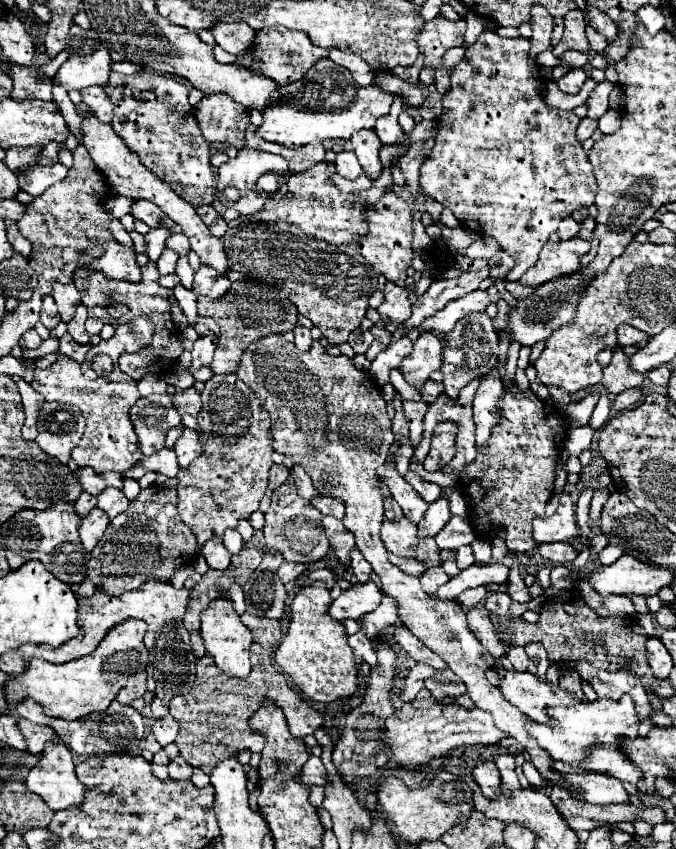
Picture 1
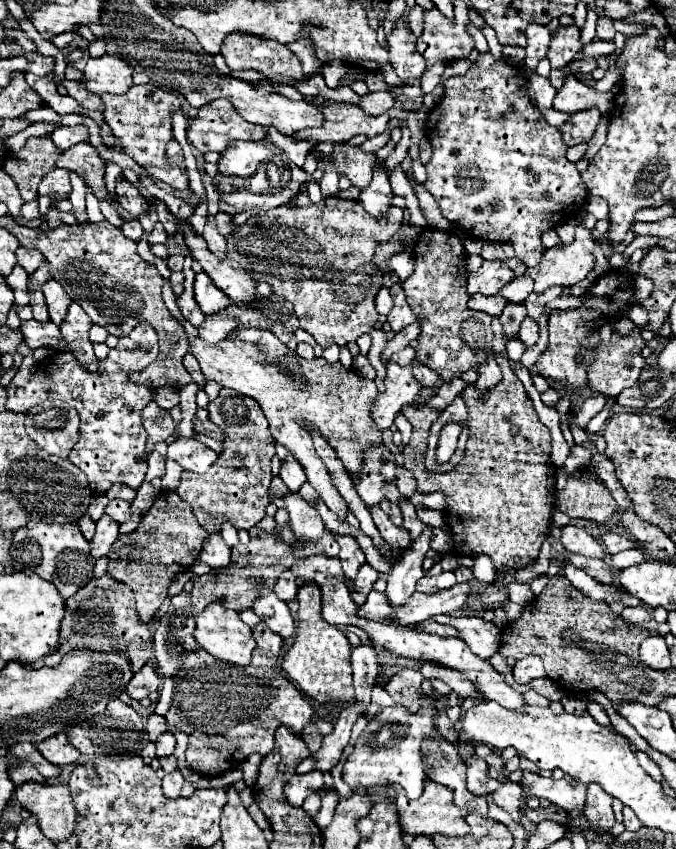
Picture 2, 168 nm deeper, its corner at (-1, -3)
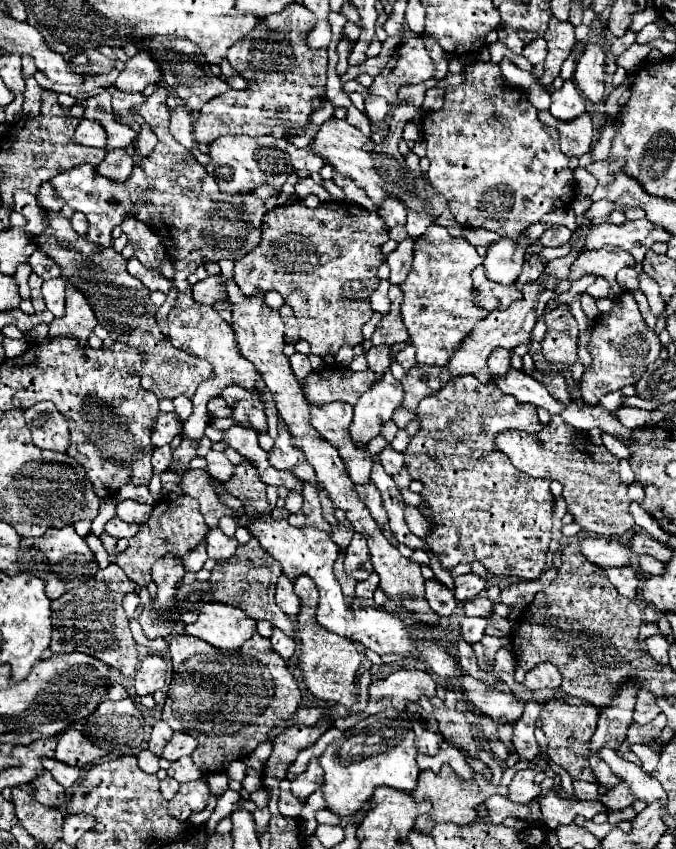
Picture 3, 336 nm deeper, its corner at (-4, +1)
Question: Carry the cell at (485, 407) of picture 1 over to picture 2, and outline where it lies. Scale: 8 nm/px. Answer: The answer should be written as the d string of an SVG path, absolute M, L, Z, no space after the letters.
M489 352L485 364L479 366L479 378L477 378L477 388L481 394L487 394L487 388L501 382L501 370L495 362L495 354Z

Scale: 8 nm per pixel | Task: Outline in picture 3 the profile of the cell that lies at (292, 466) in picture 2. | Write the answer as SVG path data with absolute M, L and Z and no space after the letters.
M278 424L278 438L274 440L274 450L270 452L270 464L278 470L292 470L302 462L306 462L306 456L300 450L294 450L286 424Z

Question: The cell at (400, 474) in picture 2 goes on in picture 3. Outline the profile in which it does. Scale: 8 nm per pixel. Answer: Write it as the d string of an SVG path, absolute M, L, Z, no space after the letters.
M390 444L380 452L380 462L382 462L382 466L384 466L386 474L390 474L390 476L400 474L400 470L404 468L402 454L400 454L400 452L396 452Z

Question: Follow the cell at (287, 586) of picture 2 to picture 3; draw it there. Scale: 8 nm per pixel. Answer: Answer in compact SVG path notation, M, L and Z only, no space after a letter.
M282 574L278 578L278 584L276 584L276 604L282 608L282 612L286 612L288 616L296 616L298 614L298 608L300 608L300 600L298 596L294 594L294 586L292 586L292 580Z

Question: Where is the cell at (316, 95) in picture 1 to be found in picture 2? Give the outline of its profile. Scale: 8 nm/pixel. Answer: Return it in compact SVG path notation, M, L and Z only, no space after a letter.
M317 98L317 102L325 104L319 110L327 118L327 122L323 124L323 128L303 130L303 140L307 142L349 142L355 134L373 138L387 130L387 114L373 118L355 104L331 104L323 98Z

